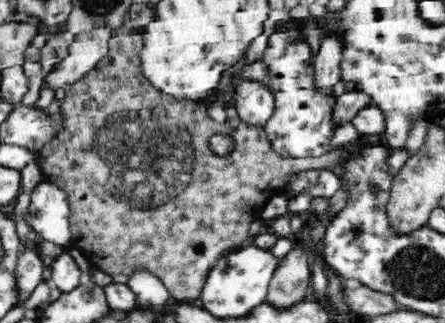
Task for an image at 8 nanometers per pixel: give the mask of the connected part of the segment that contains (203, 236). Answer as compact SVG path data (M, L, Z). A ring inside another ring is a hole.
M119 27L116 30L115 35L110 37L109 51L106 53L106 56L103 56L94 65L94 68L89 70L80 80L76 80L74 84L70 84L65 89L65 96L59 105L61 119L54 122L56 133L36 152L36 159L34 161L42 169L43 180L56 185L56 188L65 192L66 200L69 204L69 229L71 232L69 246L80 249L92 266L108 274L120 272L128 276L134 267L140 265L140 267L150 270L151 273L162 279L173 300L181 303L195 304L198 301L204 281L217 260L228 252L239 249L246 243L250 243L251 237L248 234L250 225L258 218L261 210L265 207L266 201L281 193L281 188L285 185L285 178L289 175L289 172L311 168L331 170L331 166L338 166L352 147L355 147L358 143L366 143L370 140L365 135L362 135L356 142L334 148L328 154L316 158L282 158L271 148L265 129L248 127L243 122L238 130L233 130L228 123L218 124L218 122L214 122L207 113L209 104L206 100L176 99L172 95L164 94L157 88L154 88L141 71L140 51L142 47L142 34L138 34L135 30L129 30L129 28L126 30ZM214 134L222 134L231 138L233 148L231 148L229 153L216 155L210 149L210 138Z

